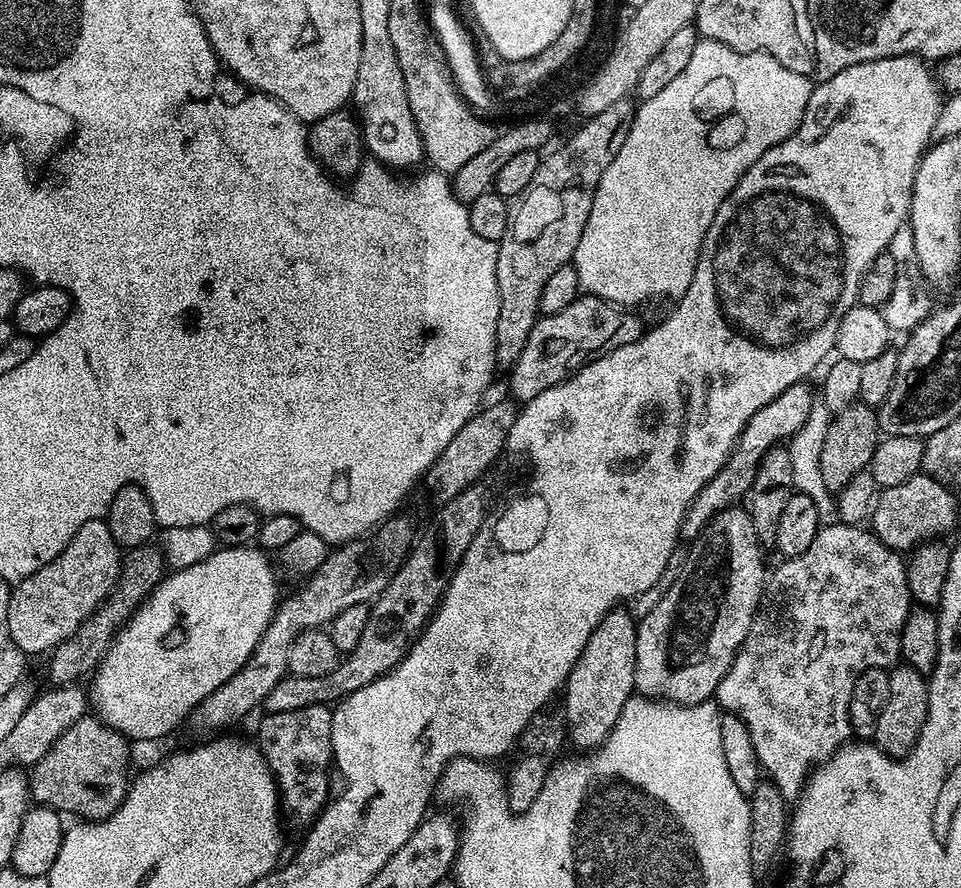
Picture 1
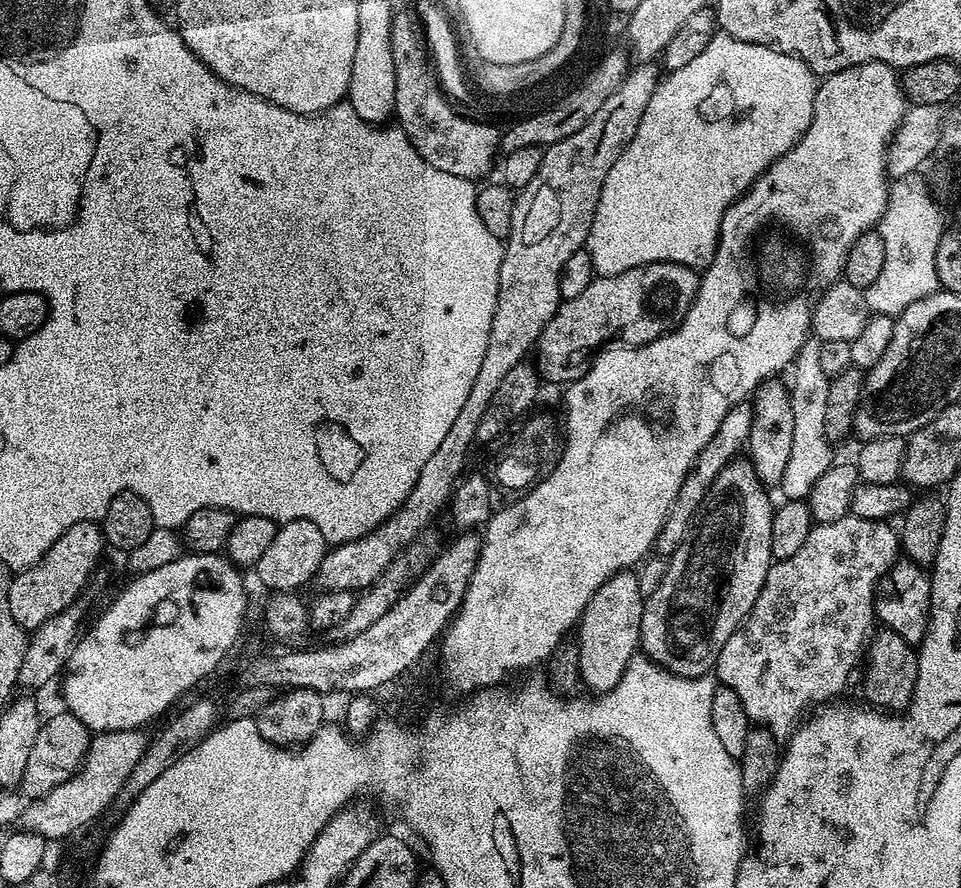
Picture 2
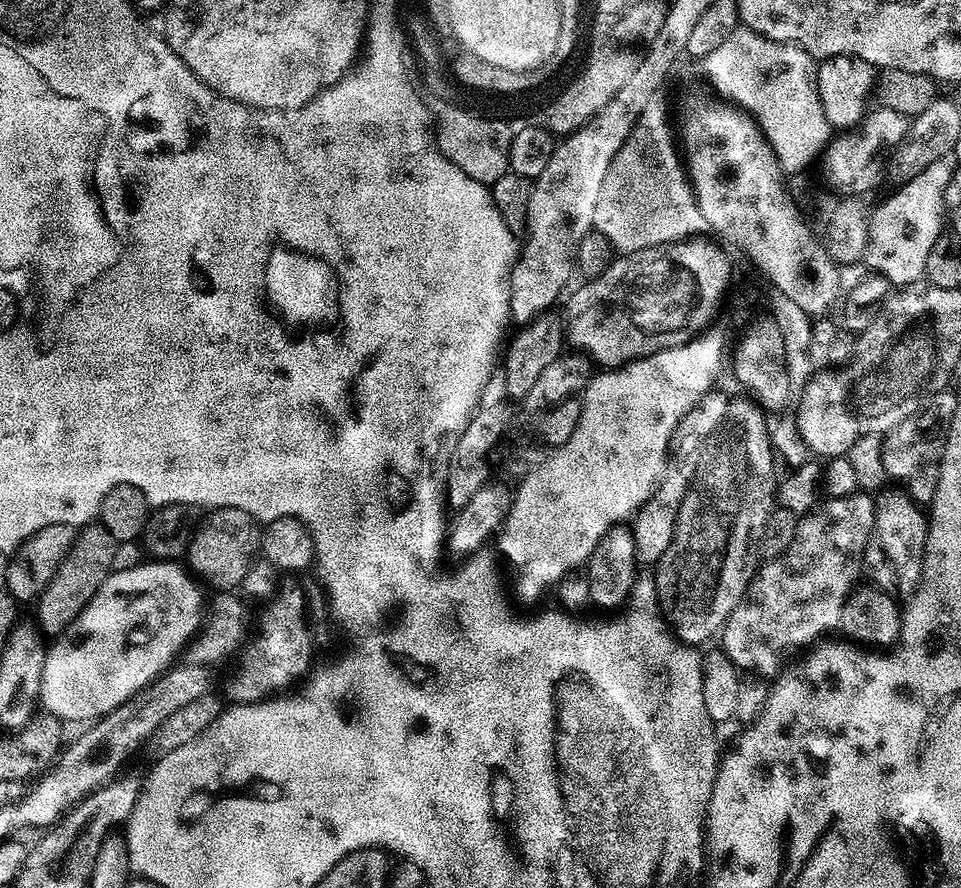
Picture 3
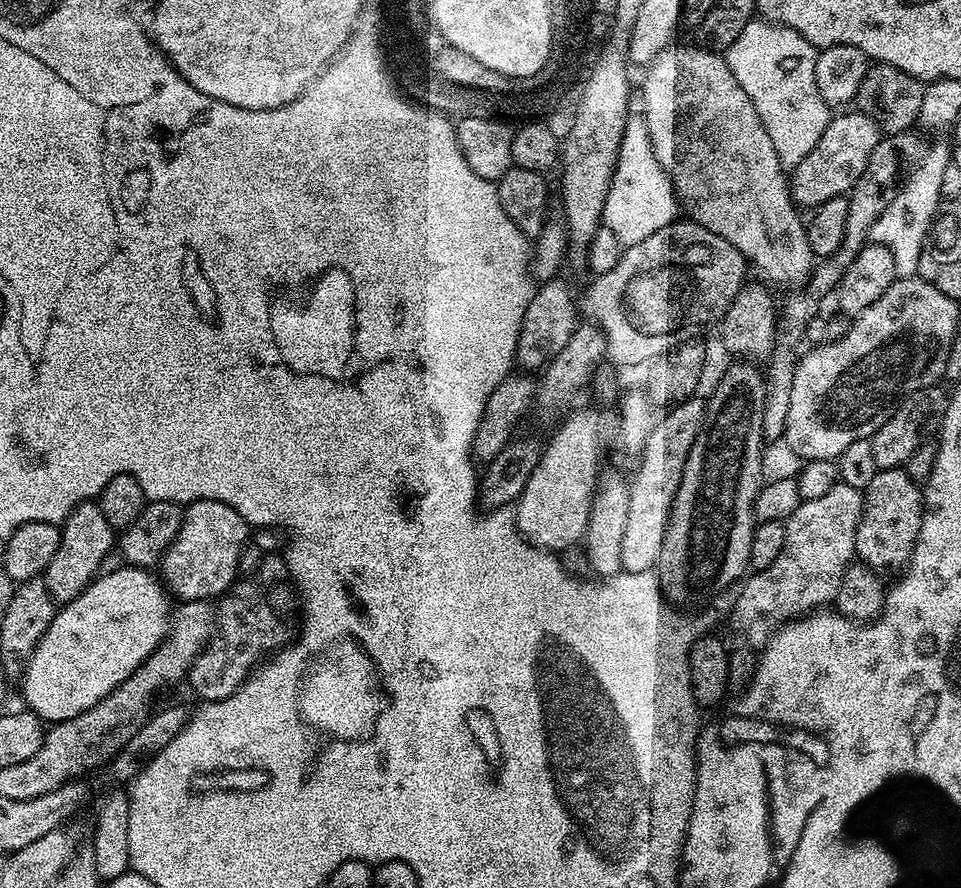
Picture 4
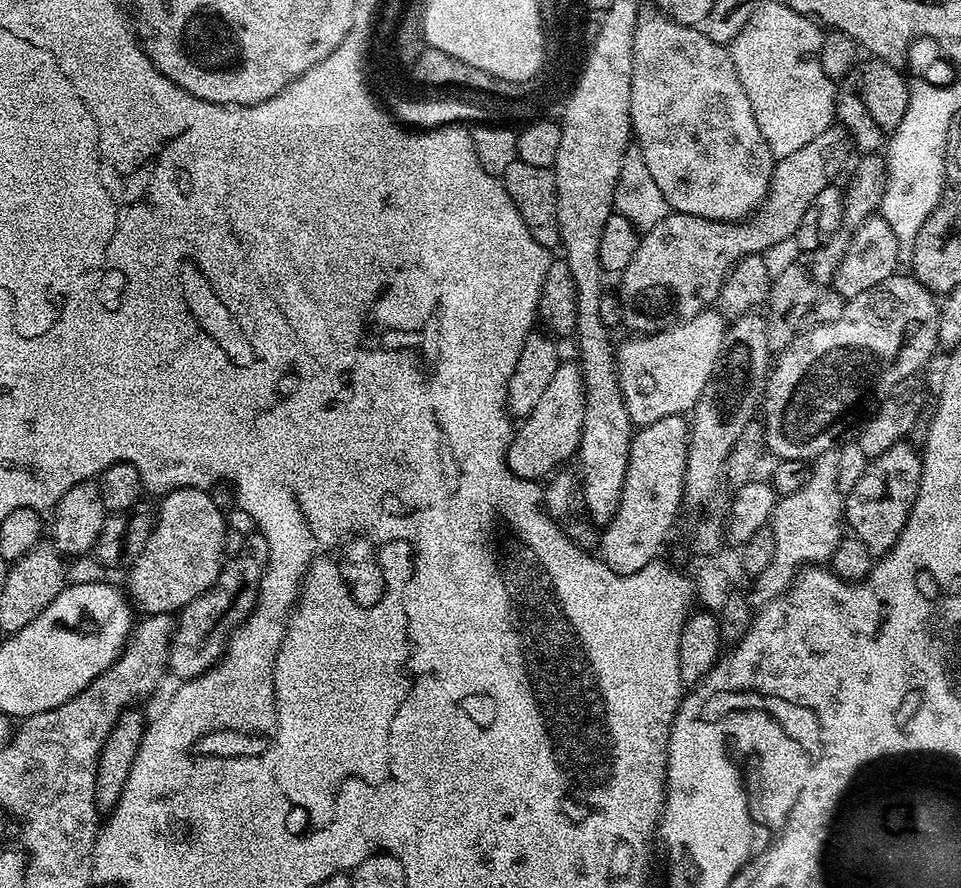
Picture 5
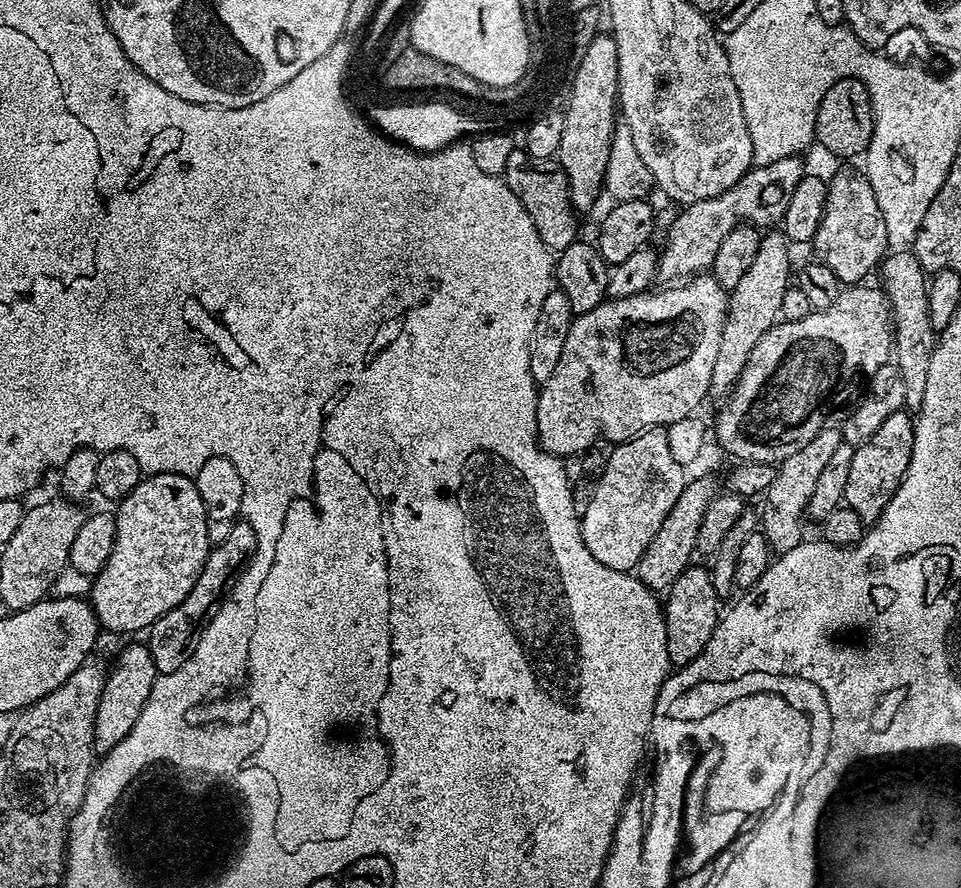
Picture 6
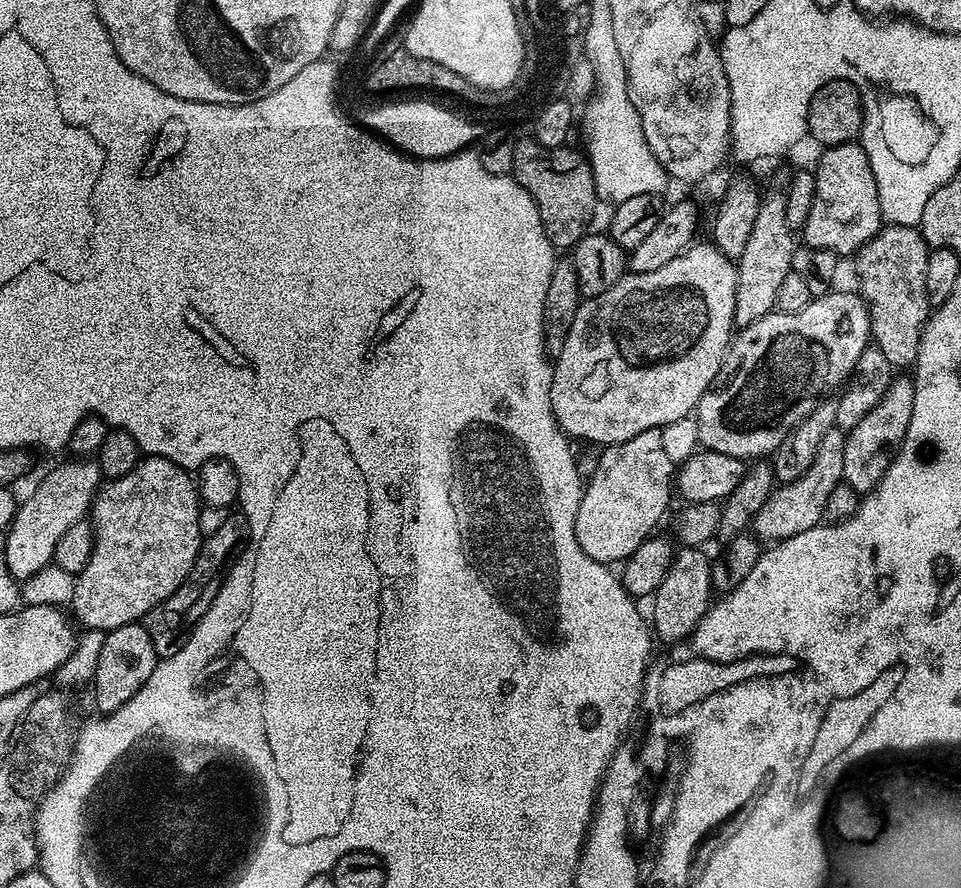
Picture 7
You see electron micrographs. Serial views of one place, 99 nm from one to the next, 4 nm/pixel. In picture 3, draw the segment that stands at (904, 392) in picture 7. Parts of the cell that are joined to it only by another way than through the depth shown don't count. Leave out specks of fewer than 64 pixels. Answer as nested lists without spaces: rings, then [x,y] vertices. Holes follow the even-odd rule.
[[[881,491],[874,500],[876,517],[872,536],[868,539],[868,545],[864,547],[864,568],[872,571],[877,589],[891,593],[896,598],[907,598],[920,584],[928,521],[924,514],[920,514],[921,507],[911,499],[907,491],[888,491]]]

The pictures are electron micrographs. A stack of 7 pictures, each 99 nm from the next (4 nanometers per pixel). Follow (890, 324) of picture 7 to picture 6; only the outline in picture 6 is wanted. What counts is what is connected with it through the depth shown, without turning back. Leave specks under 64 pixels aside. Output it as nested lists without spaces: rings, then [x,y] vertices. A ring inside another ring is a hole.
[[[912,250],[889,251],[878,265],[878,276],[879,272],[879,283],[884,295],[888,297],[888,306],[892,313],[894,363],[906,386],[904,402],[909,409],[916,410],[920,407],[926,388],[926,370],[930,368],[930,354],[934,343],[934,331],[927,310],[926,273]]]

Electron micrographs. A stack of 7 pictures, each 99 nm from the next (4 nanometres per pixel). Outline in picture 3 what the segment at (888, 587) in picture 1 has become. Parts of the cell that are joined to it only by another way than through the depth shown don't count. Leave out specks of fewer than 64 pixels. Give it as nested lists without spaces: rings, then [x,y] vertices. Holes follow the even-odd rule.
[[[868,494],[841,496],[827,502],[829,504],[824,509],[821,507],[807,513],[797,523],[794,542],[790,542],[790,550],[786,550],[782,558],[761,563],[748,587],[748,595],[724,624],[724,631],[718,637],[719,643],[724,643],[721,644],[723,652],[741,673],[757,672],[760,676],[775,677],[781,671],[780,663],[788,648],[800,648],[818,639],[823,632],[836,632],[841,627],[845,603],[857,587],[856,579],[864,568],[864,547],[872,536],[876,505]]]

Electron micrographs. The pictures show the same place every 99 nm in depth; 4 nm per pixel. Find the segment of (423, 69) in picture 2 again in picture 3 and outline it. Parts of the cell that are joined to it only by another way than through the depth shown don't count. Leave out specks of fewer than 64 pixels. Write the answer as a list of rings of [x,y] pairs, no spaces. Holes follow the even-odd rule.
[[[460,112],[457,116],[442,117],[440,125],[435,125],[434,143],[436,151],[447,156],[462,174],[490,186],[509,172],[512,135],[513,125],[507,122],[493,122],[480,114],[467,116]]]

